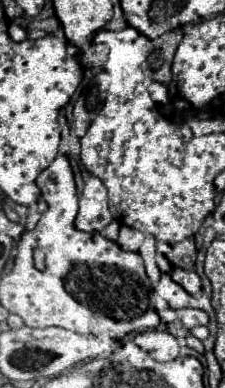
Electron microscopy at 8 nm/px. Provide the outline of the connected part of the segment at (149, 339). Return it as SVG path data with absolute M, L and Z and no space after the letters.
M156 329L136 333L134 343L142 347L156 361L172 361L180 357L180 349L182 349L174 335L166 331L156 331Z

